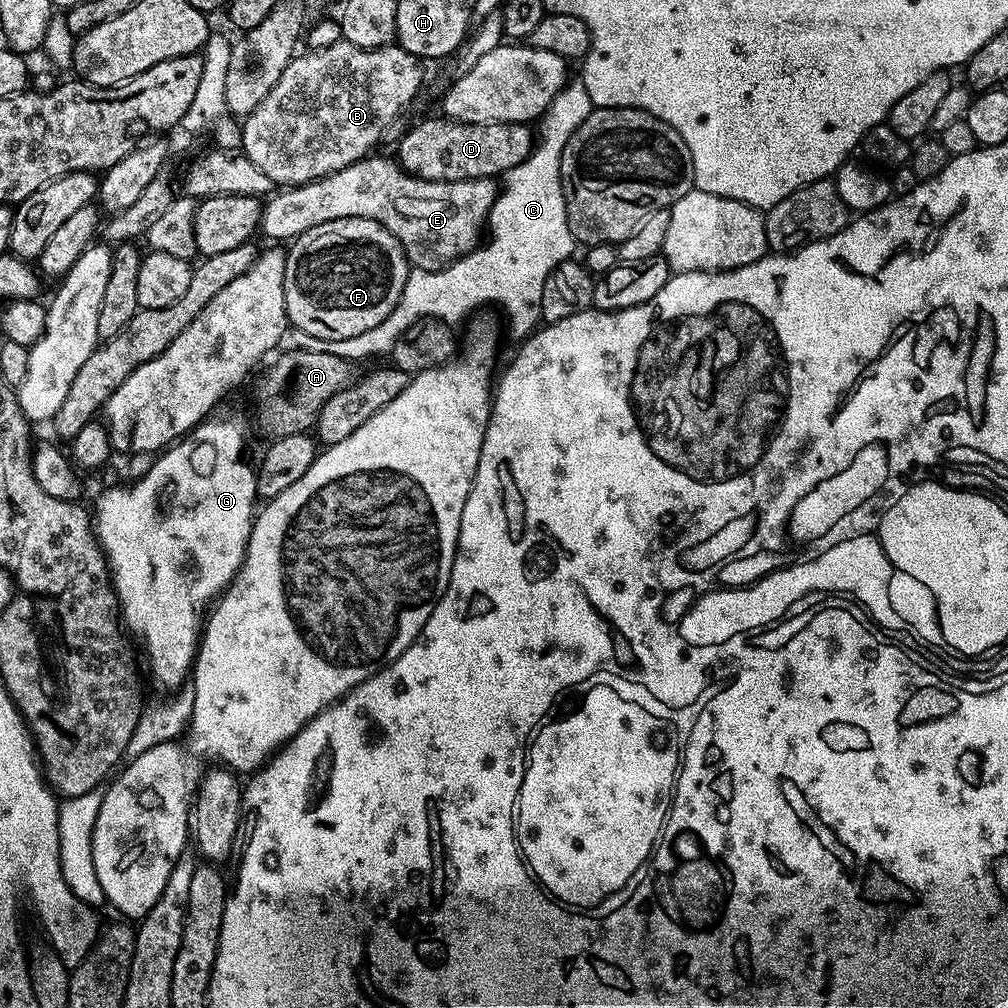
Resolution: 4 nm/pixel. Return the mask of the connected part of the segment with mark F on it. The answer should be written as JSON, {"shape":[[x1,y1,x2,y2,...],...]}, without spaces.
{"shape":[[338,218,334,222,322,222,322,226,314,226,306,230,302,235,291,241,284,257,284,305,288,315,288,323,297,333,313,336,319,340,341,340,342,338,358,338,358,334,378,326,394,310,394,306,404,295,406,278,410,271,408,259,404,257,404,252,400,248,400,243,393,238,388,231,378,222,370,218]]}

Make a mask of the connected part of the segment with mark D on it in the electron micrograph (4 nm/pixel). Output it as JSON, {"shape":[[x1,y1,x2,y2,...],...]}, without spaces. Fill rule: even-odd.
{"shape":[[447,118,439,119,414,125,396,148,400,167,419,180,499,177,521,164,534,147,534,132,528,124,458,124]]}

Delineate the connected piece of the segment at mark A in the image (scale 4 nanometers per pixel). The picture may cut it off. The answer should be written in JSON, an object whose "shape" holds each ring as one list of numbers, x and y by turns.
{"shape":[[291,350,280,356,268,368,264,376,264,392,256,396,256,408,260,413,256,420,264,427,268,438,307,433,315,425,318,414,334,394,351,388,358,379,357,365,325,352]]}

